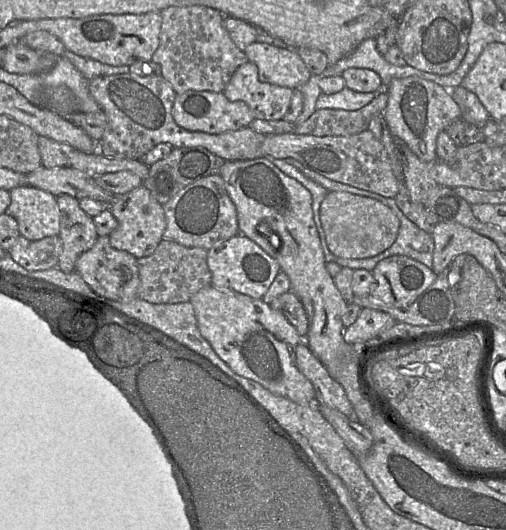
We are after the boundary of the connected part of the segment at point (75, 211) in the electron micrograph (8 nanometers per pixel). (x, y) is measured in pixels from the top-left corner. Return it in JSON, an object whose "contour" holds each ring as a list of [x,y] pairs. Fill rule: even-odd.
{"contour":[[[70,195],[56,197],[60,211],[59,238],[62,251],[57,267],[65,273],[75,271],[78,257],[92,248],[98,234],[91,216],[80,207],[78,199]]]}

